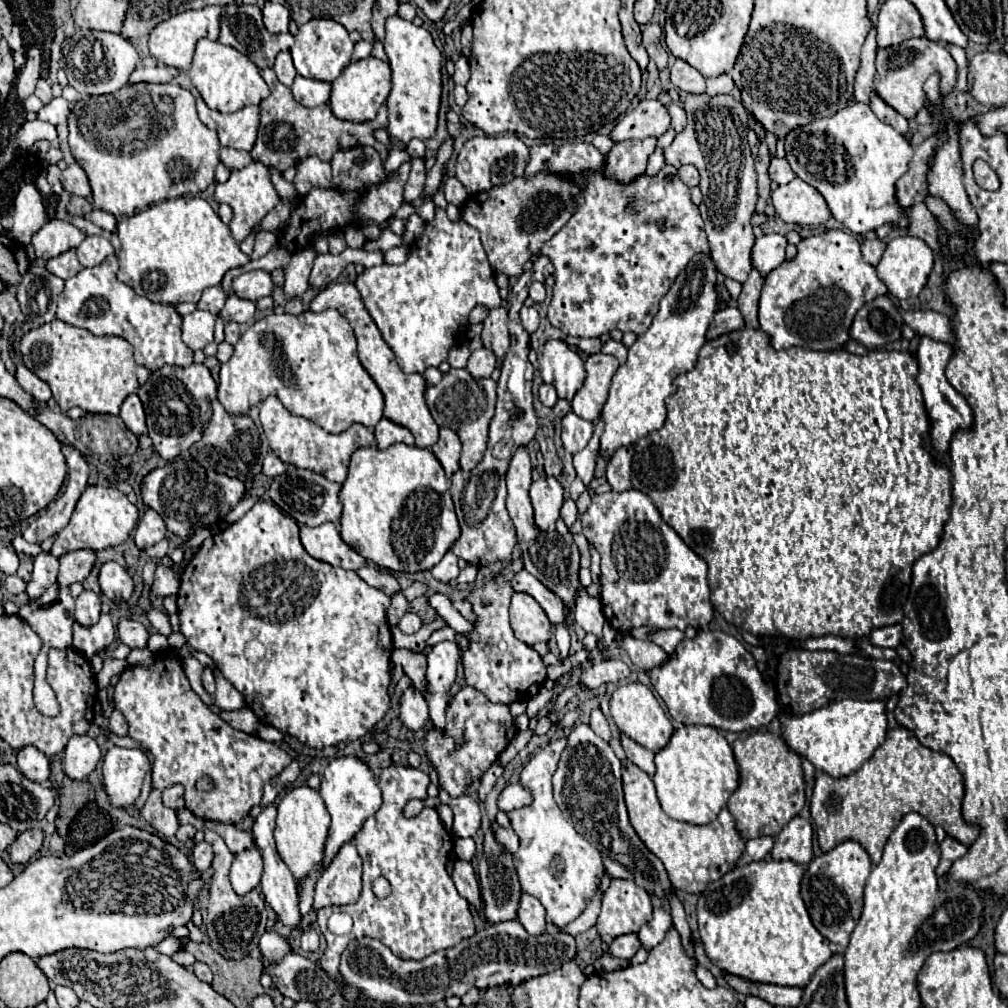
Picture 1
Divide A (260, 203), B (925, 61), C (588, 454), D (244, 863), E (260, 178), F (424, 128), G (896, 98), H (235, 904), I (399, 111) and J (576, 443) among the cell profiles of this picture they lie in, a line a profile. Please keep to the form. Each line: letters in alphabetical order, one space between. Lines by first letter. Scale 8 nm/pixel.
A E
B G
C
D
F I
H
J

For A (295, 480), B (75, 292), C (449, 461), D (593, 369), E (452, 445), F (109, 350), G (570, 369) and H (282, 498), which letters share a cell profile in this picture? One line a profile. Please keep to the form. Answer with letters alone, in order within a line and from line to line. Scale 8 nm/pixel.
A H
B
C E
D
F
G

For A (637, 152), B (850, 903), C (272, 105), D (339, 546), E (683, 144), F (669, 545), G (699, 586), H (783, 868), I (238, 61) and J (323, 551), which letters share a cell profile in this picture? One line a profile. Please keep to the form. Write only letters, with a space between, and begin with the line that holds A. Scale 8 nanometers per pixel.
A
B
C
D J
E
F G
H
I

